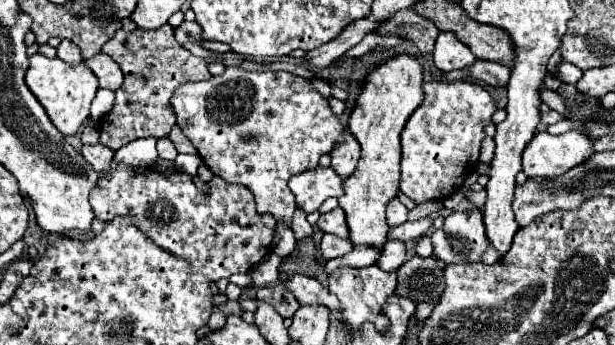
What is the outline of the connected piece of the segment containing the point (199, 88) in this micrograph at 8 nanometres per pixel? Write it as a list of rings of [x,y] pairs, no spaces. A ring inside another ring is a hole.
[[[226,67],[220,77],[180,85],[172,95],[170,105],[176,115],[176,125],[196,147],[206,167],[228,183],[246,185],[256,197],[256,211],[272,215],[278,223],[288,227],[292,225],[292,215],[296,211],[288,179],[314,169],[318,159],[330,153],[342,141],[342,133],[346,131],[340,119],[332,113],[328,101],[312,87],[312,83],[288,71],[250,73],[240,67]]]

